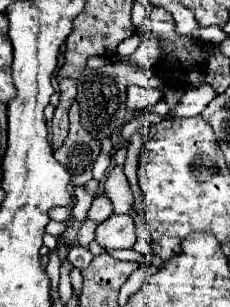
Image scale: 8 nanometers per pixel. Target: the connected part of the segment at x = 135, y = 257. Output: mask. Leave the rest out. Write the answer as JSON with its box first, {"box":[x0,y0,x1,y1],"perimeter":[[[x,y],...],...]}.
{"box":[106,249,143,264],"perimeter":[[[132,249],[128,250],[106,250],[112,257],[124,261],[137,261],[143,264],[143,256]]]}

